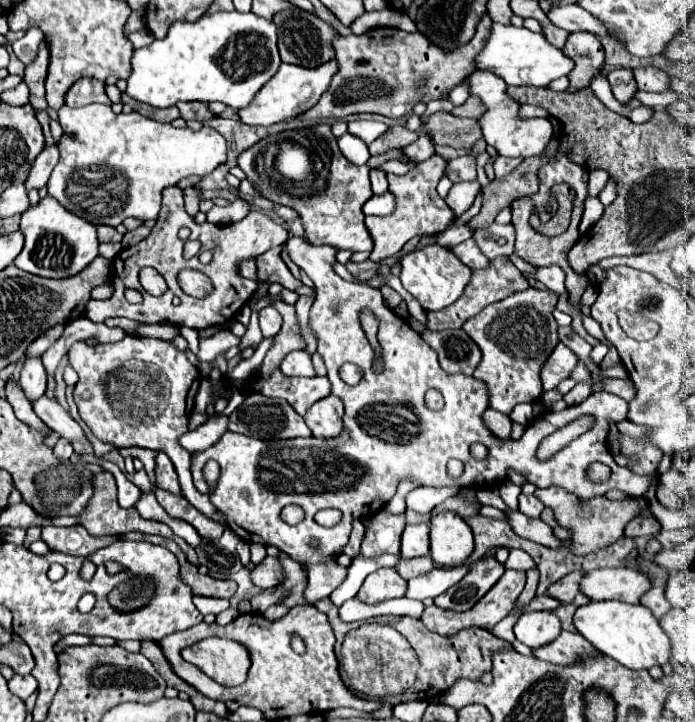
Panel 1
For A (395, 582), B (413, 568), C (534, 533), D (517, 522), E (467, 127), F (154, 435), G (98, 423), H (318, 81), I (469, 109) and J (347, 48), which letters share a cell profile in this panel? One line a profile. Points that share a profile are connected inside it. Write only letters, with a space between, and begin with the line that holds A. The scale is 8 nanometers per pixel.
A
B
C D
E
F G
H
I
J

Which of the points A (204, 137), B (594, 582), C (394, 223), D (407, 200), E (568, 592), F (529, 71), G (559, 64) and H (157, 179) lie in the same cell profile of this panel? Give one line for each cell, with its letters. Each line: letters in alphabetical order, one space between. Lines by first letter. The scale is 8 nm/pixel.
A H
B
C D
E
F G

